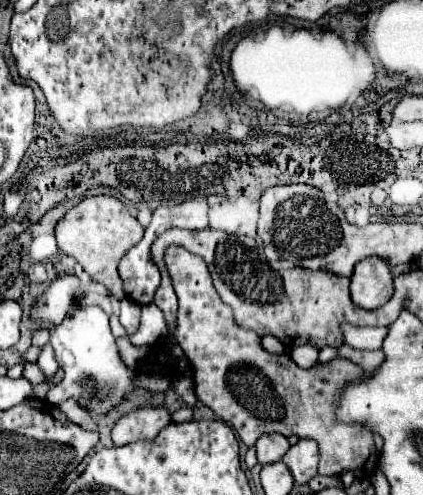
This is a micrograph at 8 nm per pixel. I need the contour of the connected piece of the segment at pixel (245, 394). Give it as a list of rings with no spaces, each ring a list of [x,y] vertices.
[[[173,245],[165,253],[165,263],[169,267],[171,279],[175,293],[179,297],[179,313],[177,313],[177,331],[175,339],[179,347],[185,351],[189,357],[189,363],[193,367],[193,379],[195,379],[195,393],[197,397],[225,423],[233,425],[237,435],[245,445],[255,445],[255,441],[263,433],[277,431],[285,437],[295,435],[297,437],[307,437],[315,439],[319,443],[319,473],[321,475],[341,475],[341,473],[353,473],[357,479],[367,477],[375,465],[377,465],[377,451],[373,443],[373,435],[369,429],[359,427],[359,425],[347,425],[339,423],[333,415],[333,397],[341,393],[345,383],[353,379],[361,379],[365,371],[341,357],[329,361],[323,367],[311,367],[311,369],[301,369],[289,355],[271,355],[261,347],[261,337],[257,333],[239,329],[233,321],[233,311],[229,305],[225,305],[219,297],[219,293],[213,287],[207,263],[189,253],[187,249]]]

